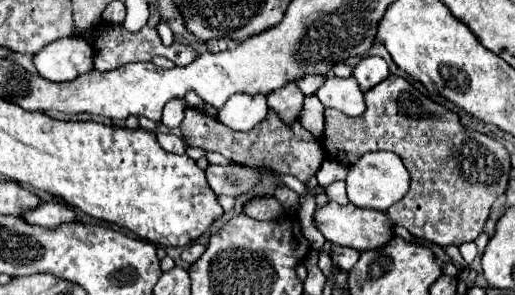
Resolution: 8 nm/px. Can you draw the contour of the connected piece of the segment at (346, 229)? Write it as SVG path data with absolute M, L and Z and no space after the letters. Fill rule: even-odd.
M329 202L321 208L315 208L313 220L315 220L319 232L325 236L327 242L339 244L339 246L349 246L349 248L355 248L359 252L379 248L393 236L393 224L391 224L391 220L387 218L385 212L355 208L353 204L341 206L337 202Z

